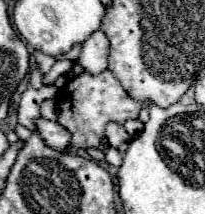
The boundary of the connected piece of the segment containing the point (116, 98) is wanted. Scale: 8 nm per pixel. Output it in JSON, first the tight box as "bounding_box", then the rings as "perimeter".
{"bounding_box":[57,69,141,151],"perimeter":[[[105,69],[99,75],[91,75],[83,71],[79,77],[75,77],[75,91],[65,93],[63,97],[57,97],[57,111],[59,111],[57,121],[71,133],[71,147],[79,147],[79,149],[95,147],[95,149],[107,151],[109,149],[105,141],[107,123],[113,121],[123,125],[127,119],[137,119],[141,111],[141,103],[133,101],[127,95],[119,79],[109,69]]]}

